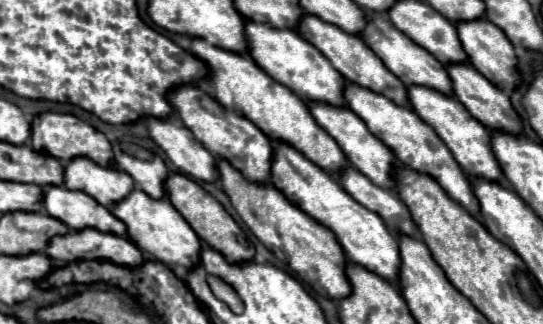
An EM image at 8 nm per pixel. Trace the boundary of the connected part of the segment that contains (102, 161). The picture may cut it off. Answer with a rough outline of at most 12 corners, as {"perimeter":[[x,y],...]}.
{"perimeter":[[44,112],[32,146],[58,160],[114,166],[108,138],[72,114]]}

